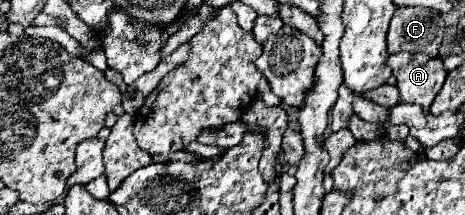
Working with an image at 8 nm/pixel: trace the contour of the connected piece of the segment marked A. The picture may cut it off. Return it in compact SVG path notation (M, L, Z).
M424 53L390 55L388 67L392 67L392 75L396 77L402 103L418 103L424 111L430 109L448 75L440 57Z

